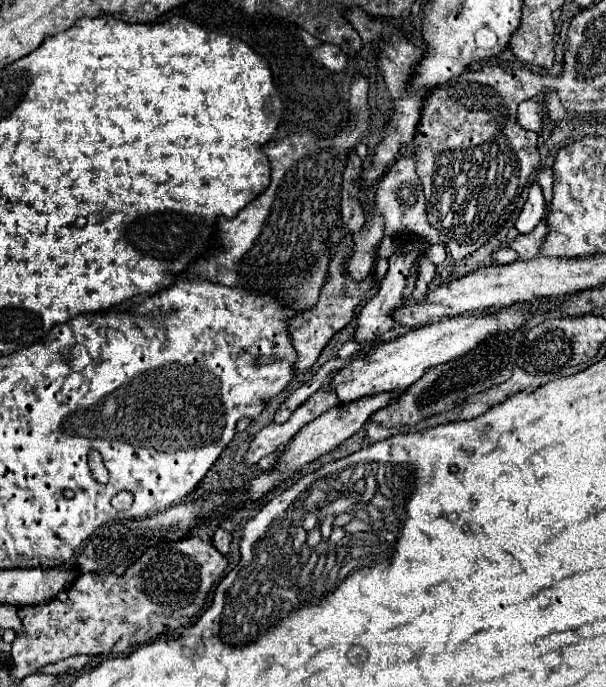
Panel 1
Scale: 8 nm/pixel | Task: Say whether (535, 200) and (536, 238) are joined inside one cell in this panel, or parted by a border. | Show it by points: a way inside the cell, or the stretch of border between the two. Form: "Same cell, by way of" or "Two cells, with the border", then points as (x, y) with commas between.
Two cells, with the border (519, 234), (529, 234), (530, 232), (532, 232), (532, 230), (534, 230), (534, 228), (542, 221), (542, 218), (544, 217), (546, 204)

